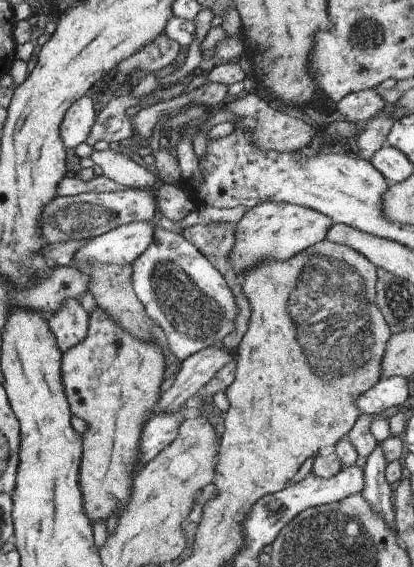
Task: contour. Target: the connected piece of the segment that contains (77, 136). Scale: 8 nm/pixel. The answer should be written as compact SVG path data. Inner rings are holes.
M84 95L66 109L59 125L59 135L64 147L74 149L88 137L96 117L93 103L90 97Z

